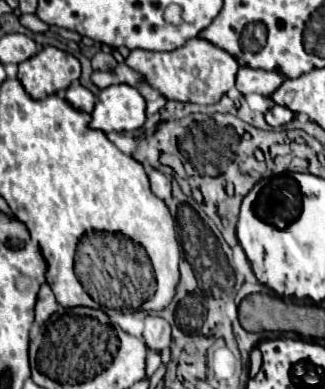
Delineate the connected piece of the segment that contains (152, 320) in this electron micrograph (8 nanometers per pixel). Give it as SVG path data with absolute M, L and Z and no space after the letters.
M155 314L147 316L145 318L143 340L145 340L145 344L147 344L149 350L161 352L163 348L167 348L171 344L171 326L163 318L159 318Z

